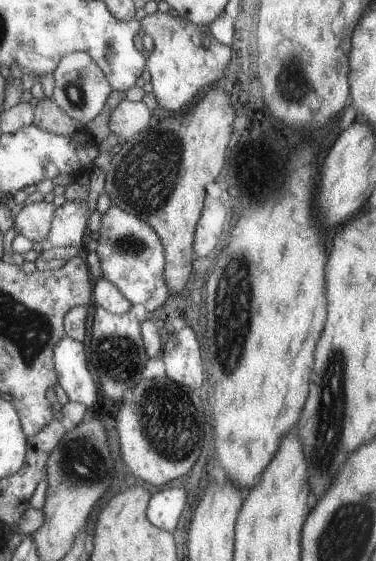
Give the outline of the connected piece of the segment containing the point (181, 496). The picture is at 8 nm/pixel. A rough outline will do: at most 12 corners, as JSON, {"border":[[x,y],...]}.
{"border":[[179,488],[153,494],[148,517],[157,528],[173,532],[187,504]]}

